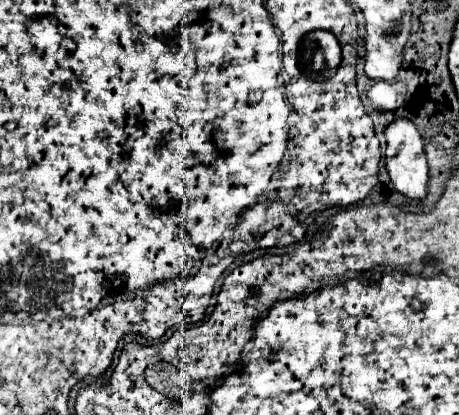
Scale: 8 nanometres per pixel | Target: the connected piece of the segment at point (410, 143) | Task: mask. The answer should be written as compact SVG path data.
M396 120L386 128L384 134L388 140L386 170L388 170L388 176L394 184L394 188L412 200L424 200L428 194L428 162L426 162L426 154L424 154L424 140L422 140L418 128L410 120Z

